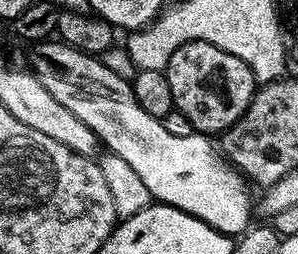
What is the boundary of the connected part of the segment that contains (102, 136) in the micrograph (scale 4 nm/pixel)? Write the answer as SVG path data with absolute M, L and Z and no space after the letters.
M47 39L35 44L33 49L34 58L31 59L29 68L40 83L44 83L44 88L52 94L52 99L68 107L68 111L72 111L72 115L76 115L80 123L88 123L88 127L92 127L92 131L98 136L99 142L109 152L124 159L124 163L128 163L128 167L132 167L136 175L140 175L144 187L148 187L155 202L176 207L227 235L242 235L251 228L252 197L250 201L250 193L246 190L247 178L235 169L229 160L224 159L215 142L213 145L210 142L213 140L207 134L196 131L188 135L188 139L169 134L161 117L148 115L148 111L144 111L144 107L136 103L133 84L127 78L116 75L116 71L109 69L105 60L97 56L81 53L79 49L63 45L57 39Z

